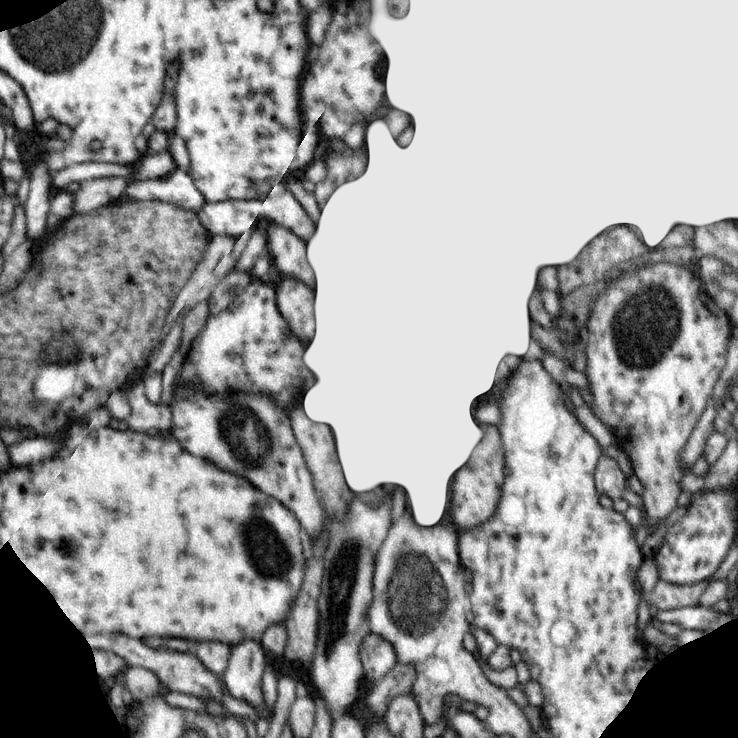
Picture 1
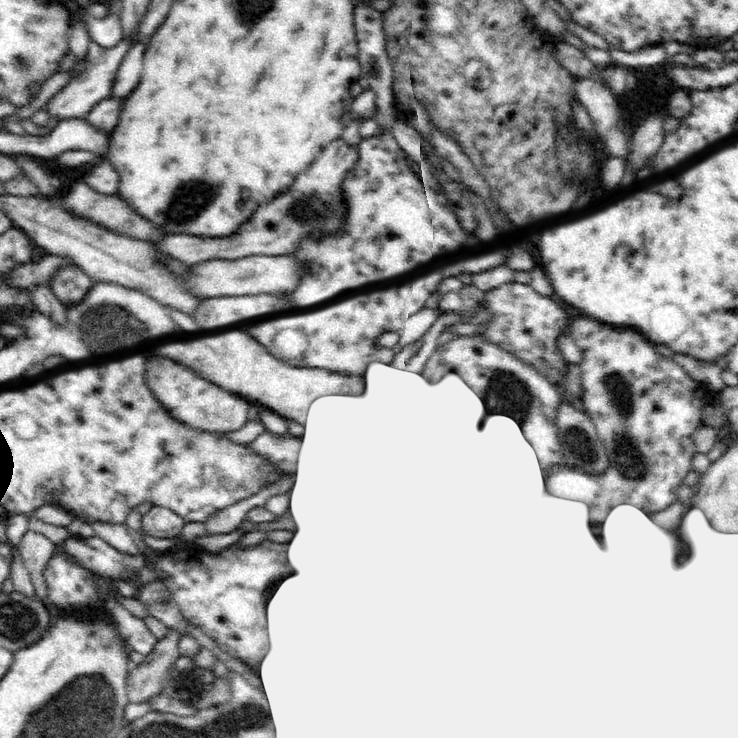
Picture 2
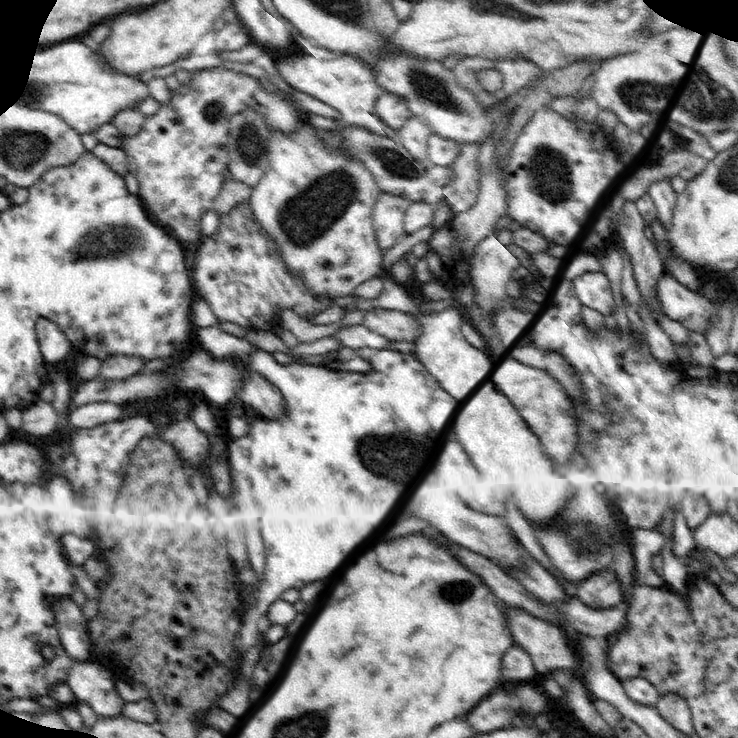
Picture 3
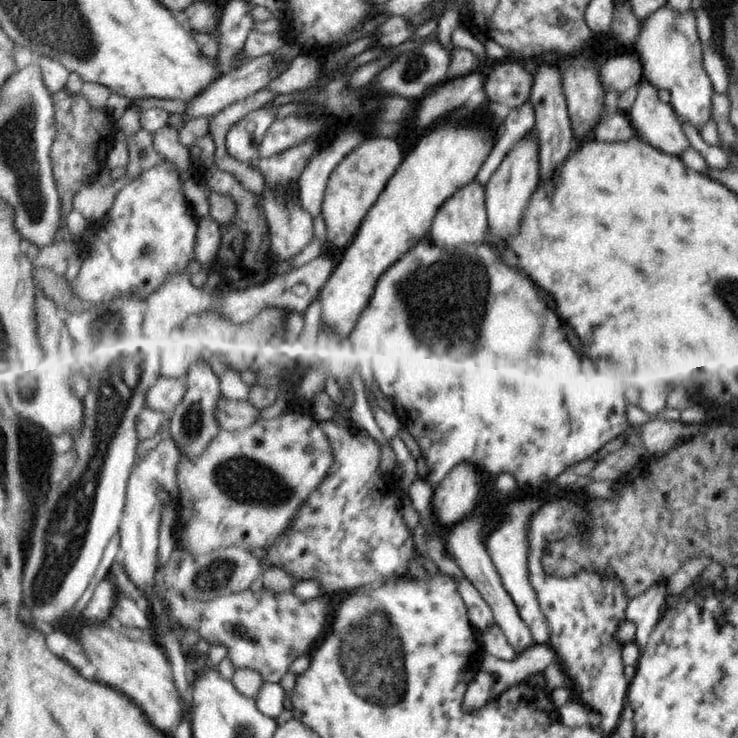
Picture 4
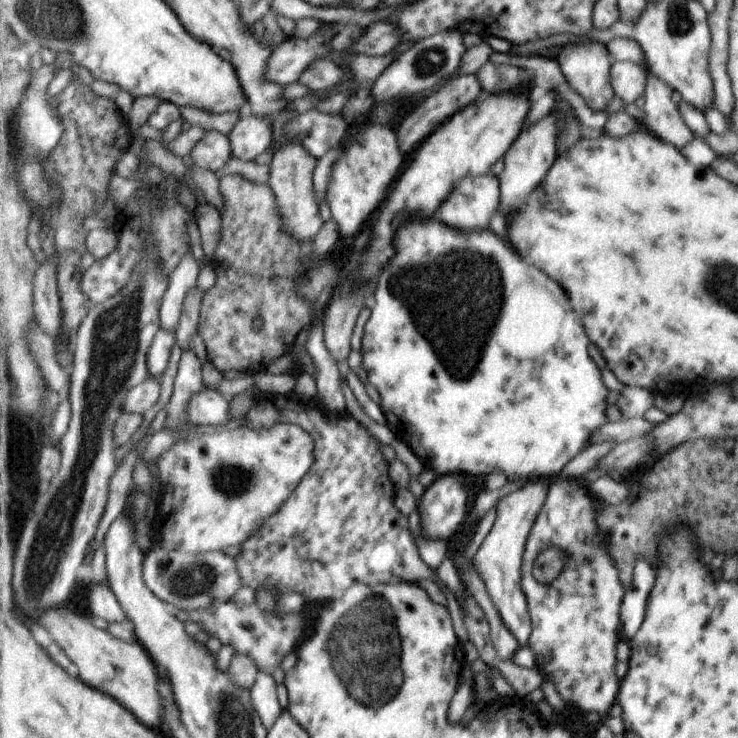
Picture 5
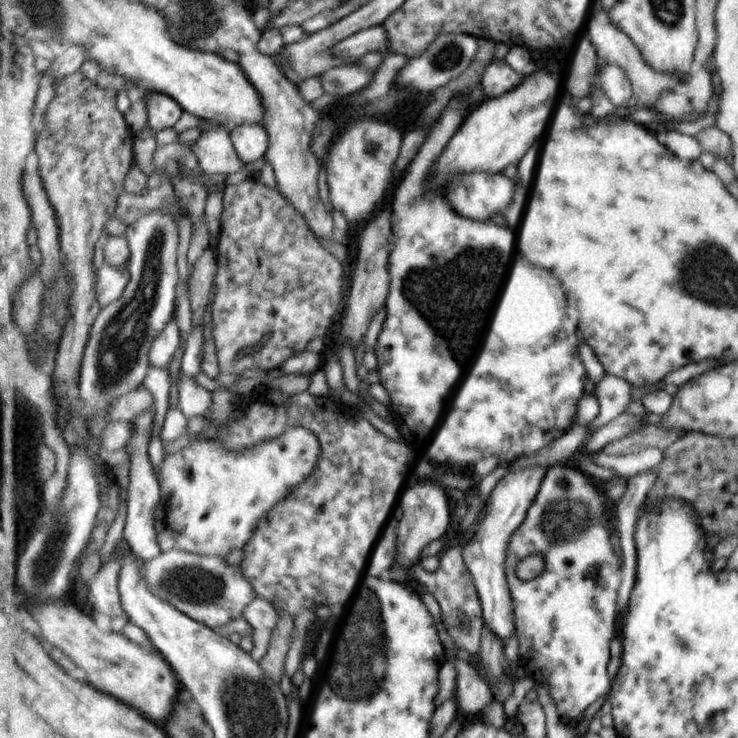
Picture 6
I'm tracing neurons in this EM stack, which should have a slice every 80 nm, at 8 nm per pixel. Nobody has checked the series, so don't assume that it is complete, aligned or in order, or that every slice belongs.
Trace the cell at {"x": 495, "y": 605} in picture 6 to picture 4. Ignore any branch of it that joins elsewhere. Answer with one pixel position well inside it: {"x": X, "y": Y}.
{"x": 510, "y": 548}

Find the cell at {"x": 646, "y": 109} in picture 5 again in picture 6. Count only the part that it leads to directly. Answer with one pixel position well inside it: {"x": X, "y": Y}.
{"x": 615, "y": 47}

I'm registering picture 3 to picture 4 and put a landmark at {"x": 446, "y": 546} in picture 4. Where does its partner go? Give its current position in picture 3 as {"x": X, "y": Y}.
{"x": 199, "y": 357}

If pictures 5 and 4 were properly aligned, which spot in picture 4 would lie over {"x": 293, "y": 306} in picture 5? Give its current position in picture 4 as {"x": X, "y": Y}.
{"x": 283, "y": 307}

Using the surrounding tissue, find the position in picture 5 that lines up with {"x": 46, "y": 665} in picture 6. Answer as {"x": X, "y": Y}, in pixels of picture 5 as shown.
{"x": 37, "y": 661}

